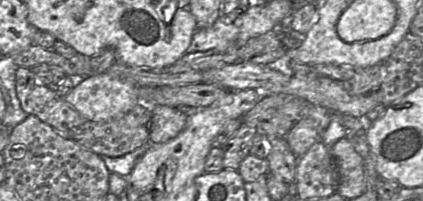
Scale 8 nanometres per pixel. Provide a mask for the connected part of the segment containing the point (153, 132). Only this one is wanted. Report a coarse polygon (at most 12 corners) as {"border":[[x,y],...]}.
{"border":[[179,108],[152,110],[149,140],[165,143],[183,131]]}

